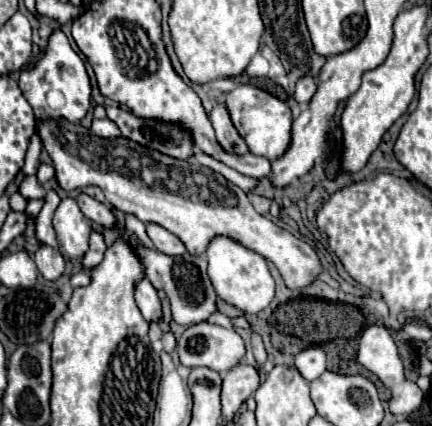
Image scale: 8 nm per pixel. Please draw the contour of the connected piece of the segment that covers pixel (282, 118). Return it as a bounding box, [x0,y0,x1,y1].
[226,84,292,162]

